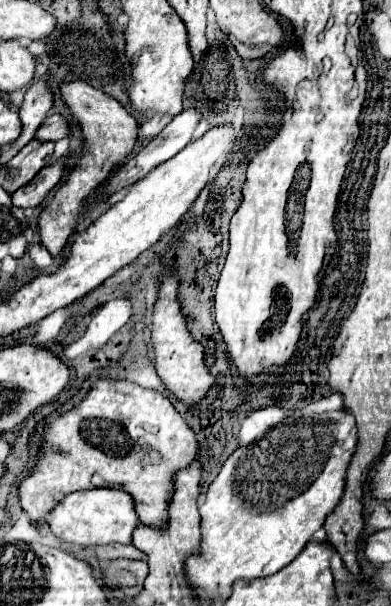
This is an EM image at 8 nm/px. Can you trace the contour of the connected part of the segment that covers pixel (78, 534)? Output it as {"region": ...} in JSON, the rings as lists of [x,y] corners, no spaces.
{"region":[[[87,489],[65,495],[63,501],[47,517],[49,529],[65,543],[75,545],[107,545],[107,543],[131,543],[131,533],[139,525],[129,493],[119,489]]]}

